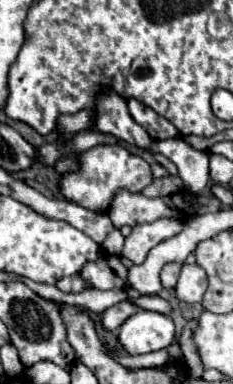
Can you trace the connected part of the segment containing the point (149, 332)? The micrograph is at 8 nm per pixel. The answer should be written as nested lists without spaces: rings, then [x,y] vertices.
[[[139,309],[119,327],[119,341],[129,355],[153,353],[175,343],[175,325],[169,315]]]

